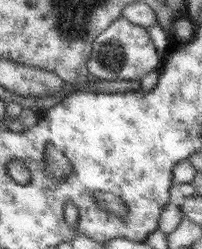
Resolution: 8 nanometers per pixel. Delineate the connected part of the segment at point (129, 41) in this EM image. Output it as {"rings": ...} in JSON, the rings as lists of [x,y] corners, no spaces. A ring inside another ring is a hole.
{"rings":[[[120,16],[95,38],[88,64],[94,79],[134,80],[150,74],[154,69],[162,69],[164,58],[156,51],[146,28]]]}

